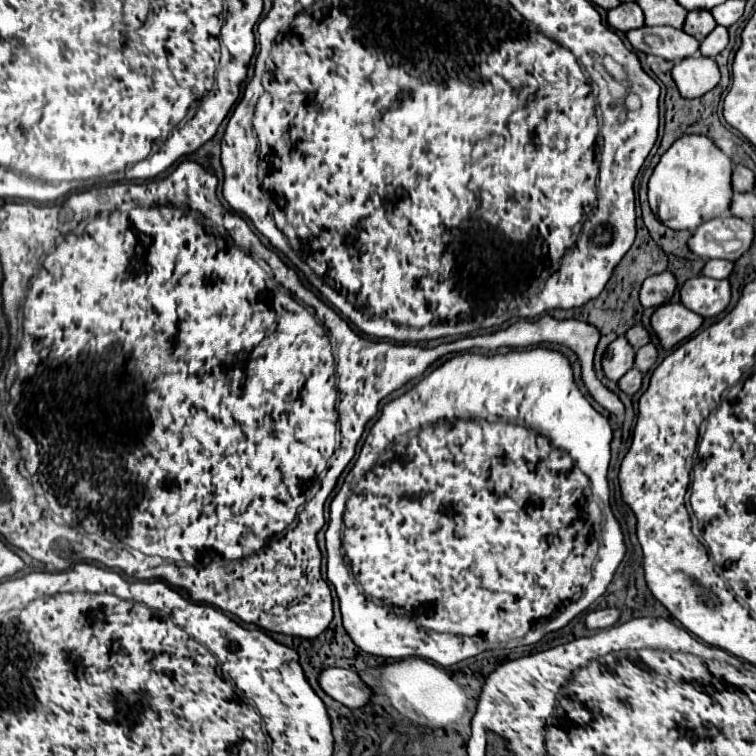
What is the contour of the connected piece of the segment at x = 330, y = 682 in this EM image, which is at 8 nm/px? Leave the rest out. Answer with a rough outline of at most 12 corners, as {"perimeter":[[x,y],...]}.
{"perimeter":[[330,667],[318,675],[326,695],[362,707],[370,689],[358,673]]}

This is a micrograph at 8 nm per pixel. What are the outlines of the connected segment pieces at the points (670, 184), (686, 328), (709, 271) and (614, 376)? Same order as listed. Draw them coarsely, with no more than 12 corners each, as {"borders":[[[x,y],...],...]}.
{"borders":[[[684,135],[648,181],[654,217],[694,231],[730,205],[732,161]],[[680,303],[652,313],[650,325],[664,349],[672,349],[702,325]],[[710,259],[702,267],[702,275],[726,279],[734,263]],[[624,337],[602,355],[602,371],[618,381],[634,365],[634,349]]]}

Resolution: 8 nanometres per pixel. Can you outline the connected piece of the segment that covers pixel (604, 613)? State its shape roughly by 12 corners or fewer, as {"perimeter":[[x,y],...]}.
{"perimeter":[[618,609],[586,615],[586,629],[604,629],[618,621]]}

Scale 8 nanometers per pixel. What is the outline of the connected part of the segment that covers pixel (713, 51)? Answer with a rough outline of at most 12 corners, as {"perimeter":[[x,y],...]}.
{"perimeter":[[716,27],[700,43],[704,57],[716,57],[728,45],[728,29]]}

